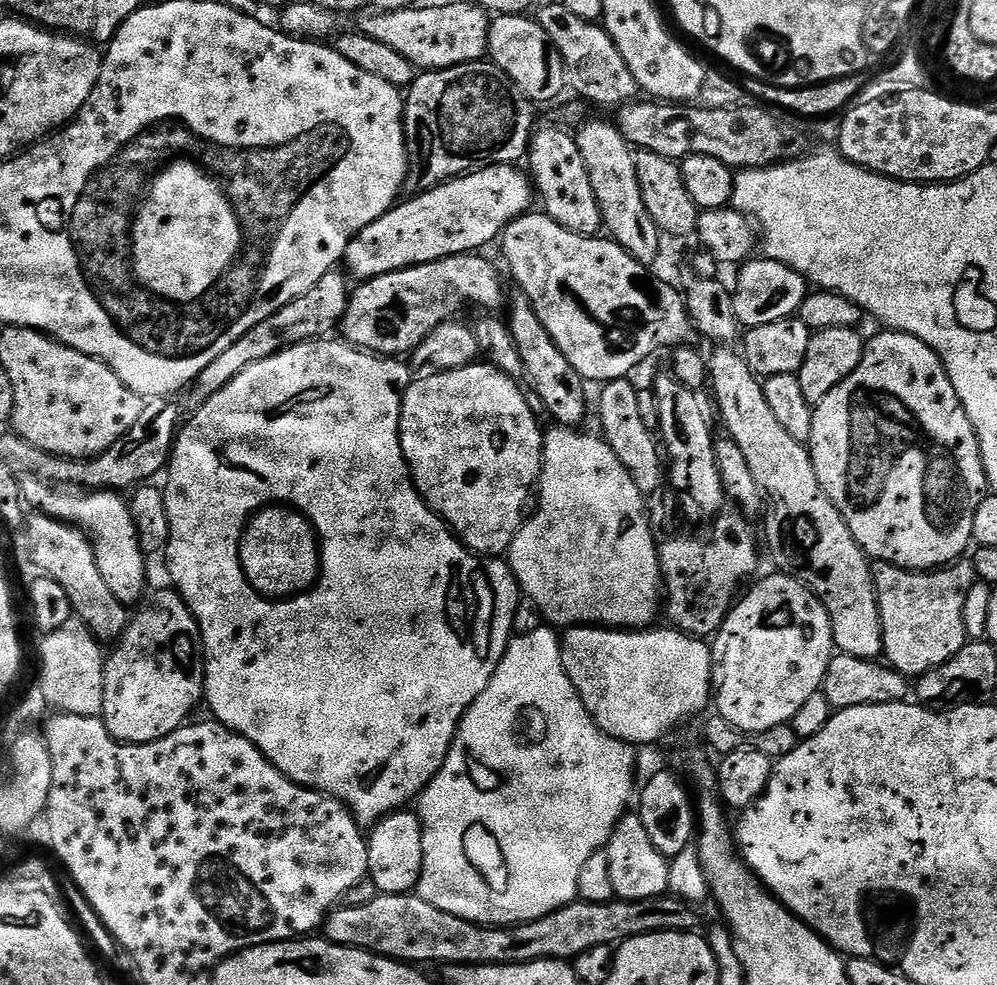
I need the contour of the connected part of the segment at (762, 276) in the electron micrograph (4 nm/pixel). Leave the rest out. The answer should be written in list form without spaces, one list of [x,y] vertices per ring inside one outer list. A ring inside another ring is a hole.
[[[752,258],[739,269],[734,283],[732,301],[734,314],[738,318],[741,329],[754,326],[770,326],[770,322],[778,322],[795,317],[799,313],[802,302],[810,291],[810,285],[801,272],[795,272],[789,264],[780,260]]]

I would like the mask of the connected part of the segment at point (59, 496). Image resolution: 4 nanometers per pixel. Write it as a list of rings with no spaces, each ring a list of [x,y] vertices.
[[[31,478],[20,480],[20,495],[29,509],[32,507],[37,513],[52,516],[53,519],[69,524],[84,533],[92,544],[98,570],[102,573],[106,586],[110,586],[110,594],[114,594],[118,602],[133,606],[132,604],[139,605],[145,599],[144,583],[148,580],[148,572],[144,569],[146,557],[136,537],[132,509],[123,495],[83,490],[71,492]]]

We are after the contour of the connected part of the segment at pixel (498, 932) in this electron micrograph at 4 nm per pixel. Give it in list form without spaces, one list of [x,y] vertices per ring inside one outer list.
[[[418,894],[407,896],[373,895],[369,904],[352,904],[349,908],[337,907],[329,912],[327,920],[322,925],[323,939],[331,944],[357,948],[373,952],[376,956],[385,956],[391,960],[399,960],[413,966],[428,966],[424,964],[440,964],[439,966],[455,966],[466,964],[529,964],[539,960],[575,961],[576,957],[586,954],[593,946],[607,944],[619,946],[624,941],[655,932],[687,932],[695,929],[697,909],[687,900],[681,900],[675,894],[665,894],[649,900],[615,899],[605,904],[577,899],[564,908],[554,910],[534,922],[513,924],[510,928],[494,928],[486,924],[475,924],[466,918],[458,918],[454,914],[446,914],[446,910],[438,910],[438,906],[430,906]]]

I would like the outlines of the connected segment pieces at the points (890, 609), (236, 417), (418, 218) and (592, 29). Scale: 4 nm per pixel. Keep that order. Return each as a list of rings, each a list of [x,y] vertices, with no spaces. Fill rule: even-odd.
[[[961,558],[943,568],[926,572],[913,572],[911,568],[899,568],[893,564],[877,563],[874,568],[876,601],[882,622],[884,639],[883,659],[903,676],[919,678],[932,668],[942,666],[958,650],[968,643],[966,622],[962,622],[962,609],[966,607],[966,594],[977,582],[976,571],[971,559]]]
[[[343,338],[307,340],[301,344],[283,348],[278,354],[262,362],[254,362],[246,370],[242,370],[242,374],[238,374],[225,388],[218,390],[209,400],[203,401],[197,407],[200,409],[189,420],[187,417],[186,423],[176,437],[176,443],[172,445],[172,458],[166,469],[168,488],[163,489],[166,514],[170,518],[170,538],[166,549],[168,572],[172,575],[173,582],[176,583],[173,584],[175,591],[179,592],[180,597],[188,603],[192,617],[195,618],[196,625],[200,628],[206,708],[208,704],[209,710],[216,715],[213,717],[219,723],[226,725],[232,732],[237,732],[242,738],[254,742],[254,746],[258,746],[260,753],[274,767],[282,770],[286,778],[290,778],[295,784],[300,784],[304,788],[313,788],[315,792],[322,792],[326,796],[333,796],[334,799],[343,802],[356,817],[357,824],[361,826],[375,826],[392,812],[399,812],[405,806],[411,805],[408,803],[411,800],[413,803],[423,792],[424,787],[436,777],[438,770],[442,770],[456,732],[460,729],[460,719],[464,717],[466,710],[470,710],[478,694],[482,694],[482,690],[490,686],[490,678],[494,678],[502,662],[504,651],[514,635],[512,623],[516,620],[516,611],[520,608],[520,600],[522,601],[520,583],[517,582],[507,559],[481,556],[473,552],[471,548],[465,548],[464,541],[445,524],[443,516],[428,505],[420,495],[420,491],[416,489],[416,483],[412,481],[412,473],[408,470],[408,463],[400,441],[400,411],[404,401],[404,392],[414,379],[414,373],[403,364],[404,362],[403,359],[394,356],[382,356],[358,348]]]
[[[492,164],[489,168],[475,169],[463,176],[457,176],[454,180],[447,180],[429,192],[421,192],[408,198],[412,200],[405,199],[397,203],[396,207],[382,214],[382,218],[370,222],[366,230],[362,230],[352,239],[343,259],[343,263],[348,264],[347,271],[353,277],[356,275],[357,281],[363,282],[382,274],[390,274],[394,270],[438,262],[442,258],[450,258],[463,252],[484,250],[491,240],[501,239],[510,222],[525,215],[533,207],[533,181],[525,173],[524,177],[518,169],[519,167],[511,164]]]
[[[546,2],[537,9],[536,19],[562,54],[569,87],[573,87],[576,93],[596,104],[613,108],[633,101],[639,95],[640,89],[634,74],[599,23],[578,18],[566,10],[562,2]]]

